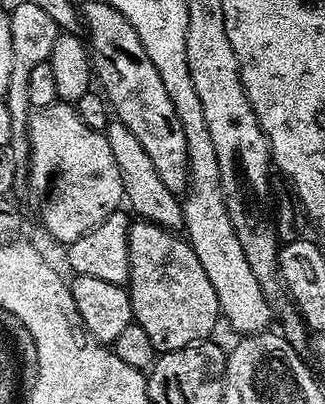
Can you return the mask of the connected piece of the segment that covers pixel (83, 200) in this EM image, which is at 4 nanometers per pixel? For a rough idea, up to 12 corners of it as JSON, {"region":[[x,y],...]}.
{"region":[[74,104],[35,109],[40,223],[72,245],[124,204],[106,132]]}

